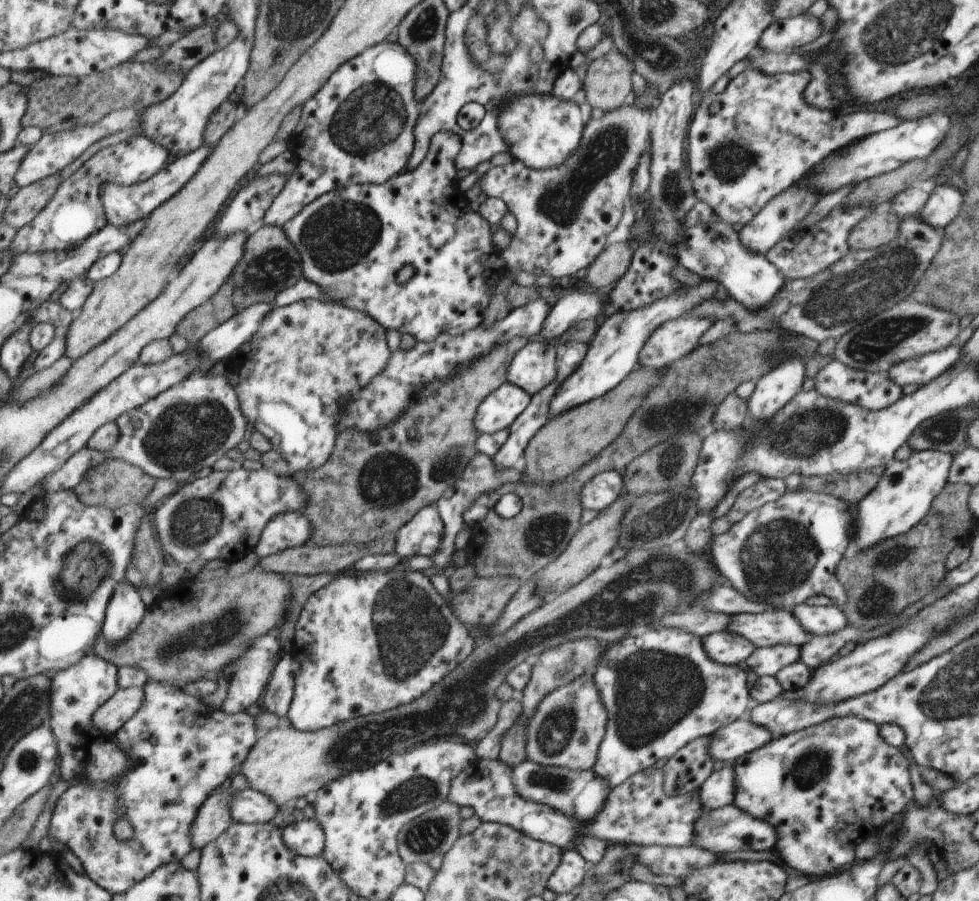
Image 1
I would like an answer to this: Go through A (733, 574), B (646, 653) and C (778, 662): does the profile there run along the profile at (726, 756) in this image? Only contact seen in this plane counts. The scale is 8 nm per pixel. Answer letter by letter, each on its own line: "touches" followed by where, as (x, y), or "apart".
A: apart
B: touches (724, 725)
C: apart

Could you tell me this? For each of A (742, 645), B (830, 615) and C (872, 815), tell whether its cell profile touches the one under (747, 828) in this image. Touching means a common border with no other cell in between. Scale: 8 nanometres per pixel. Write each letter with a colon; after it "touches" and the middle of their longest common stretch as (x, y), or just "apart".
A: apart
B: apart
C: touches (753, 815)

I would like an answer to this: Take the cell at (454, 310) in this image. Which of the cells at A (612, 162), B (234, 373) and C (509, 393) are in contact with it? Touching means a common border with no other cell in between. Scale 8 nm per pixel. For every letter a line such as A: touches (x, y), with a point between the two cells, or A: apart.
A: touches (502, 261)
B: touches (360, 311)
C: apart

